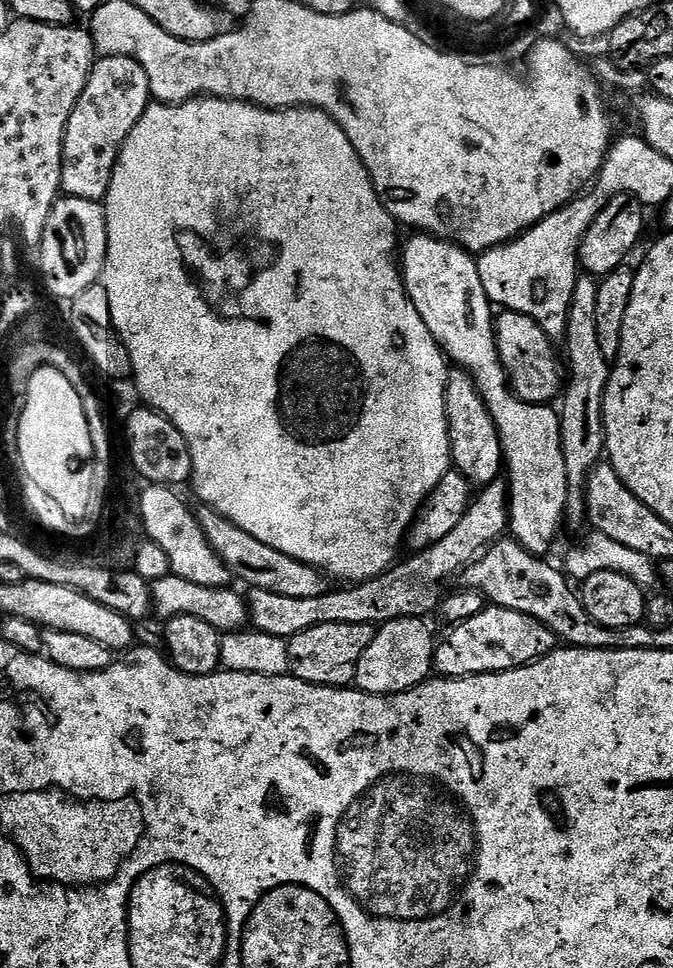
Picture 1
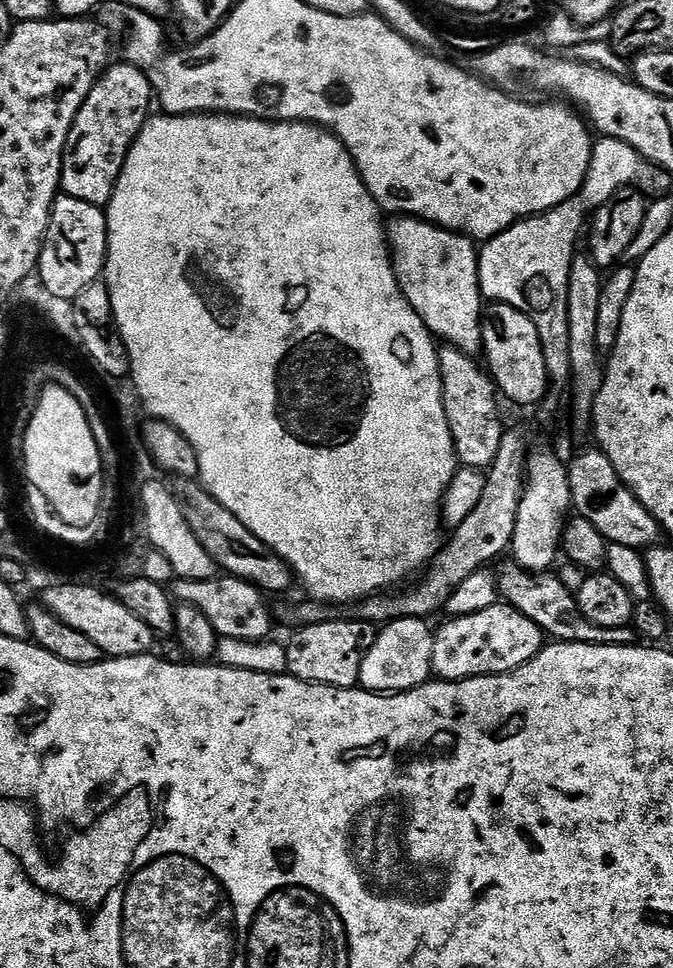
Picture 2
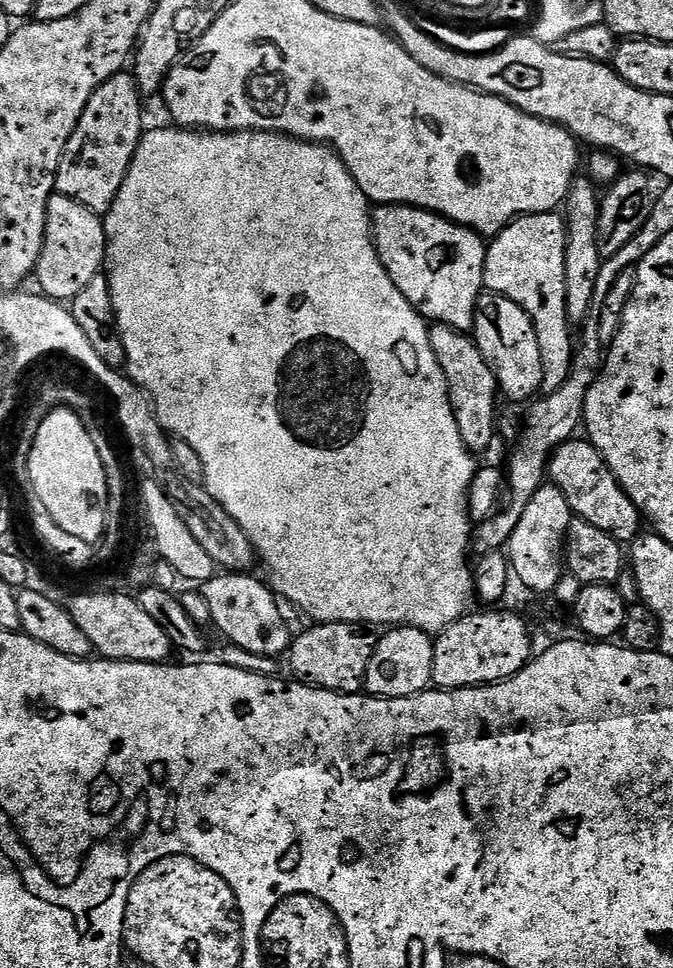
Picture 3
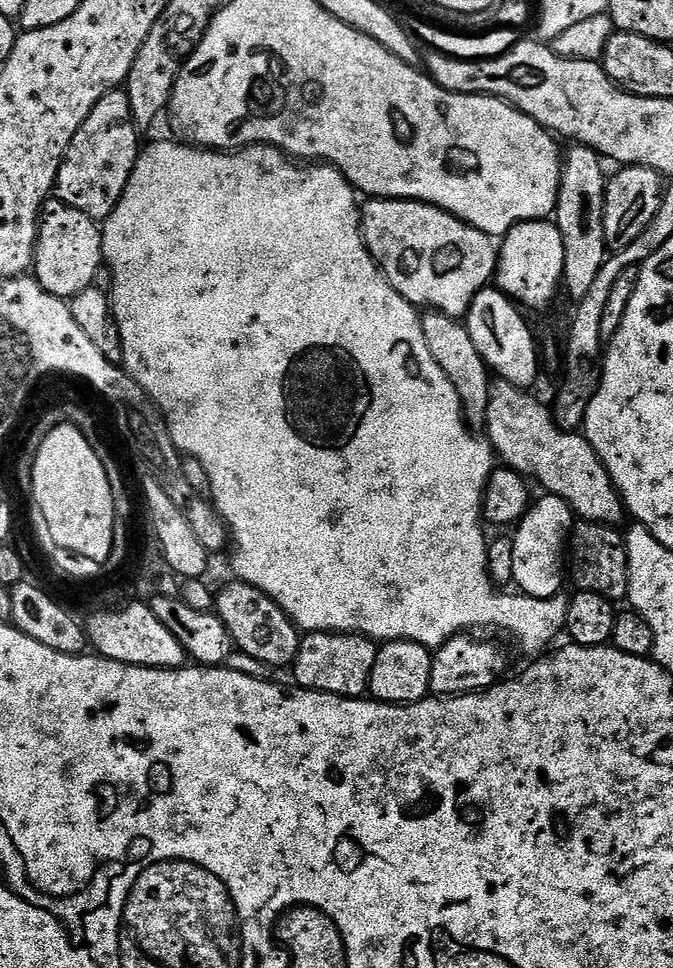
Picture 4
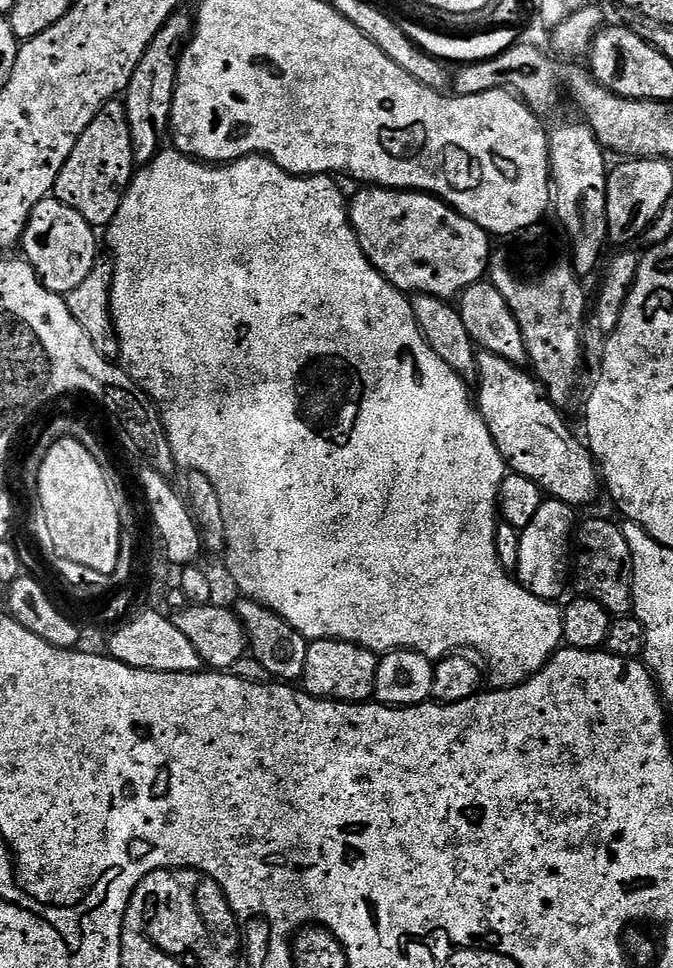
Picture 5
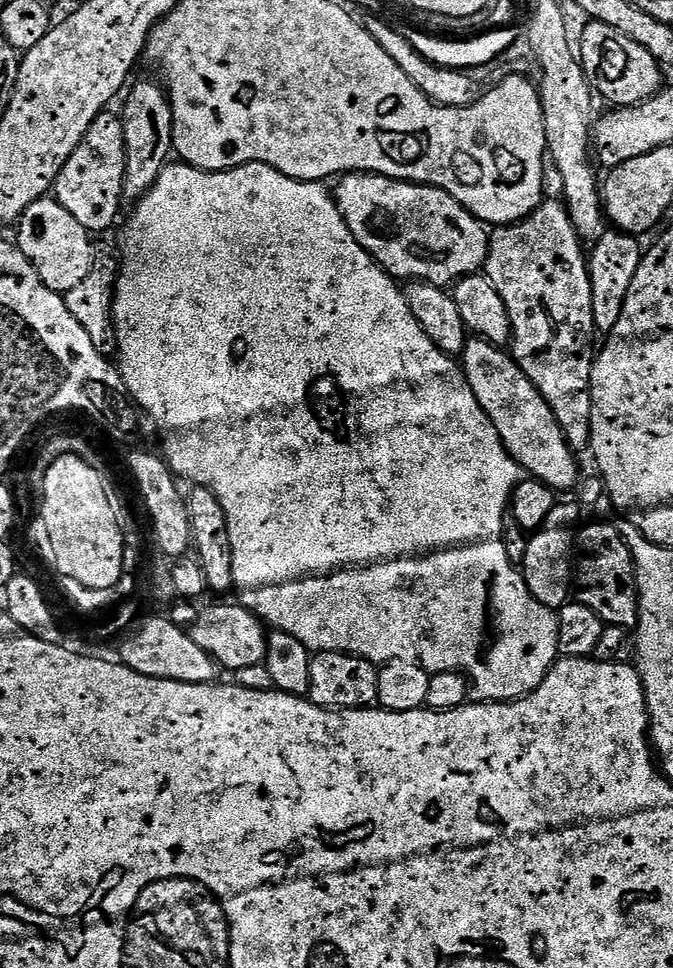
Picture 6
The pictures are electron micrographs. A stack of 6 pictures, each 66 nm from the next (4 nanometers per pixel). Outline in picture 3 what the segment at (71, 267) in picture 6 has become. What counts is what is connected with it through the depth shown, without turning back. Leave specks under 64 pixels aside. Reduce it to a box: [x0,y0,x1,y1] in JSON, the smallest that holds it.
[35,194,104,302]

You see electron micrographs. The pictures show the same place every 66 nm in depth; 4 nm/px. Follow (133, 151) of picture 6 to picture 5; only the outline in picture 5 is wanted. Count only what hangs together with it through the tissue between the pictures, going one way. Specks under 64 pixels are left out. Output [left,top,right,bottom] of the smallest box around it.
[122,11,194,166]

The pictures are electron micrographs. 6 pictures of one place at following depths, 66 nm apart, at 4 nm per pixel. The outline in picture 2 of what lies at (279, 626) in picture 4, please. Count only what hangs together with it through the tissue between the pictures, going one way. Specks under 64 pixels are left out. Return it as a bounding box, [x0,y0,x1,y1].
[170,574,272,642]

